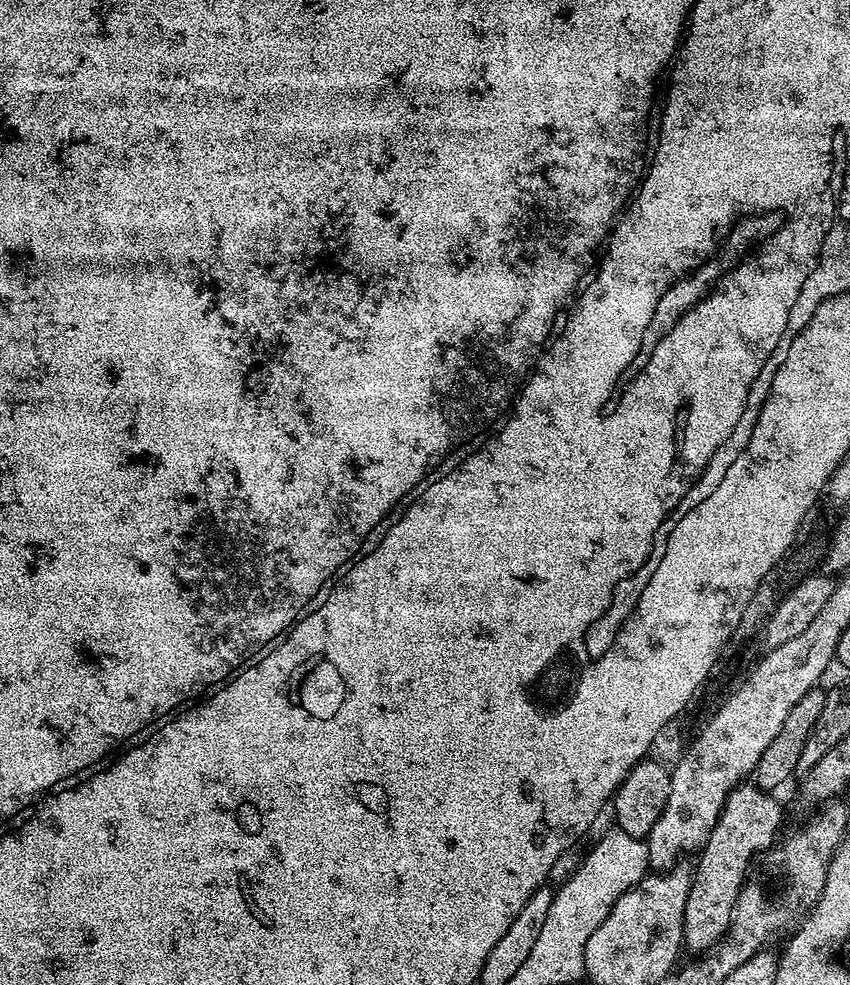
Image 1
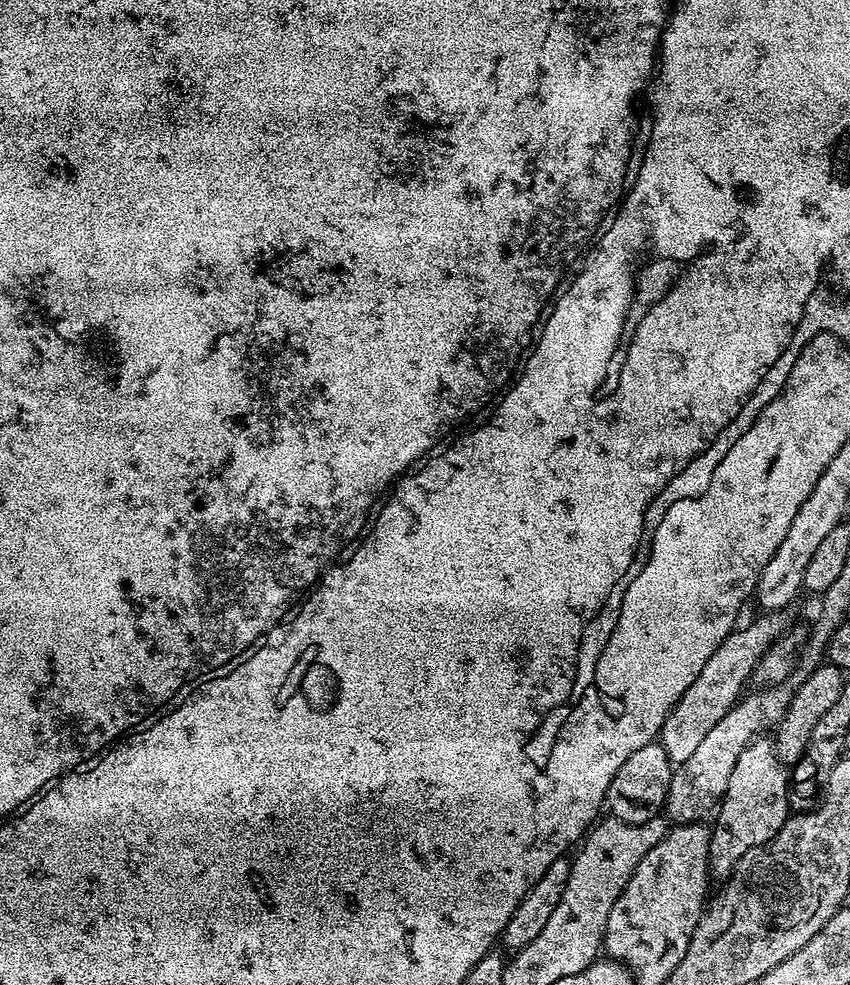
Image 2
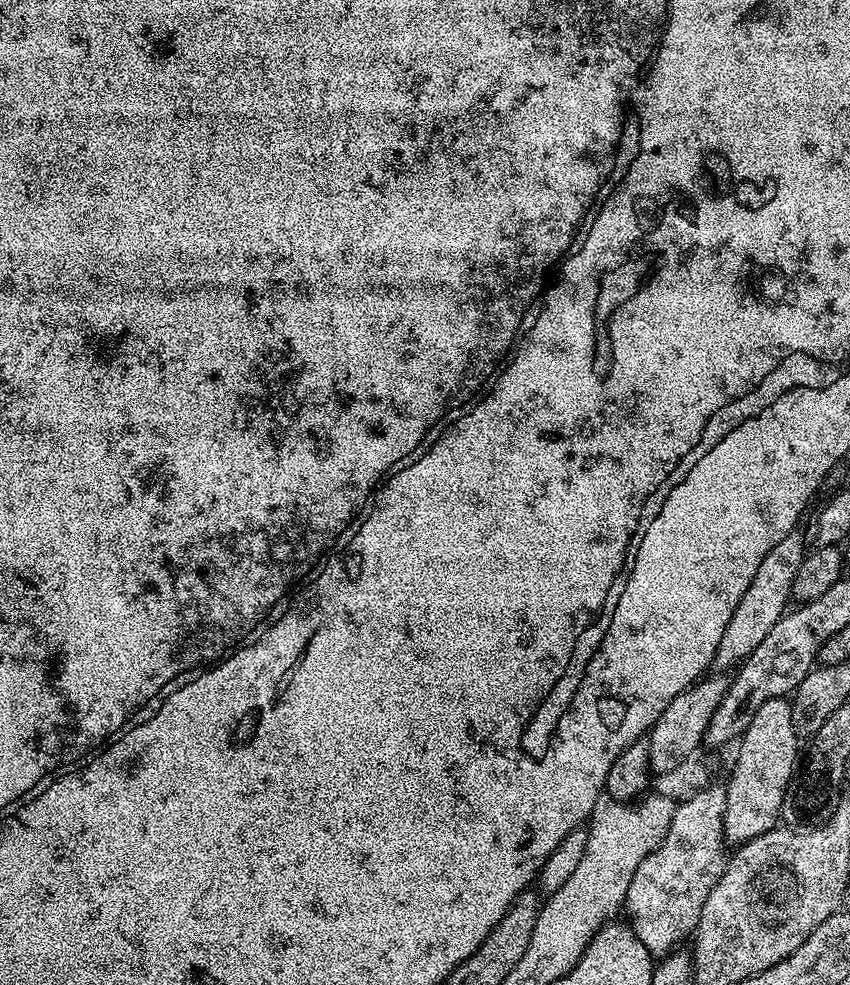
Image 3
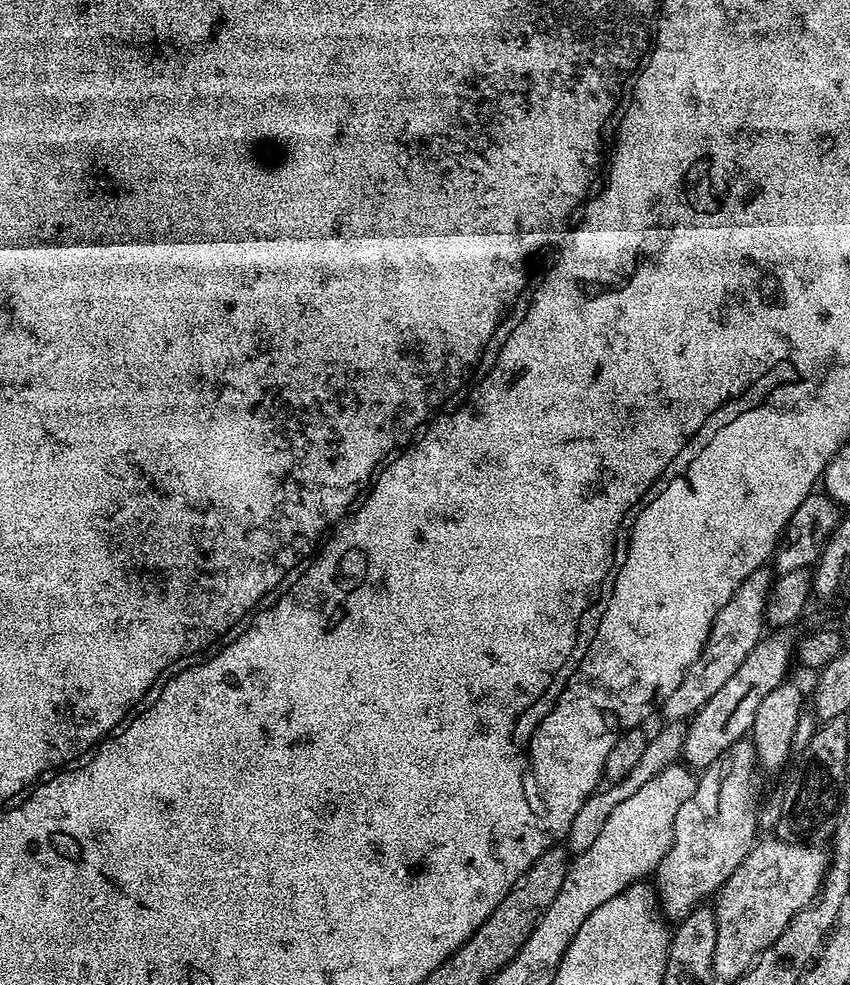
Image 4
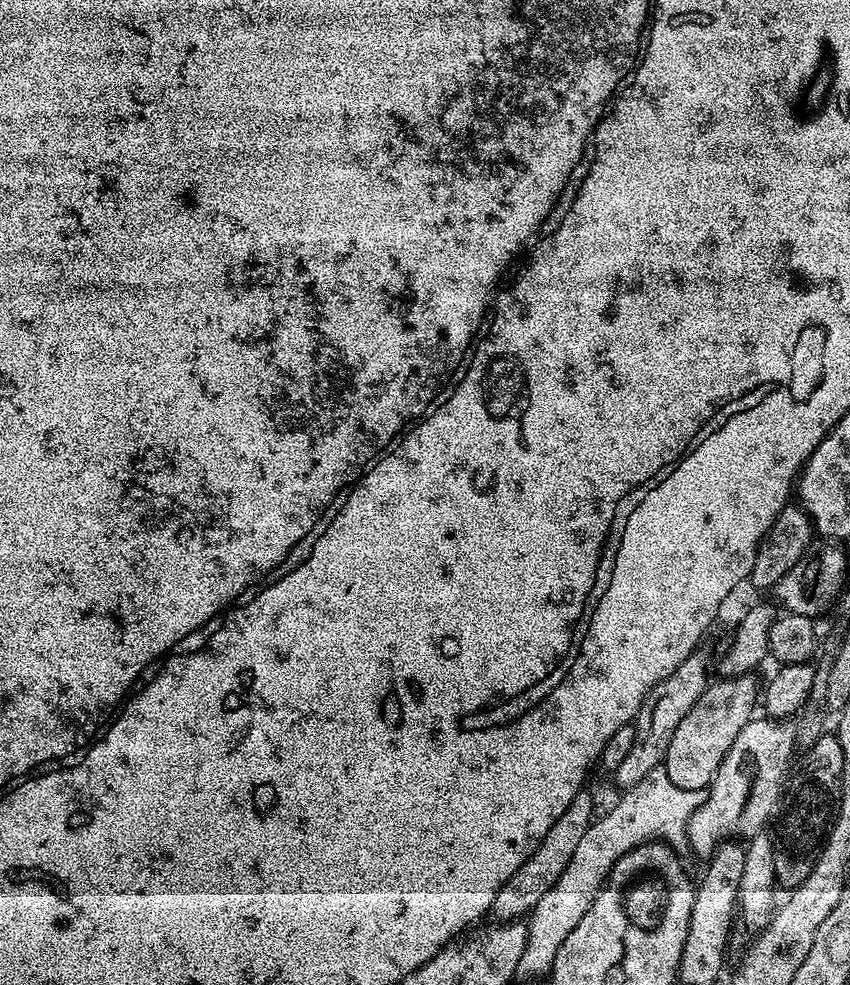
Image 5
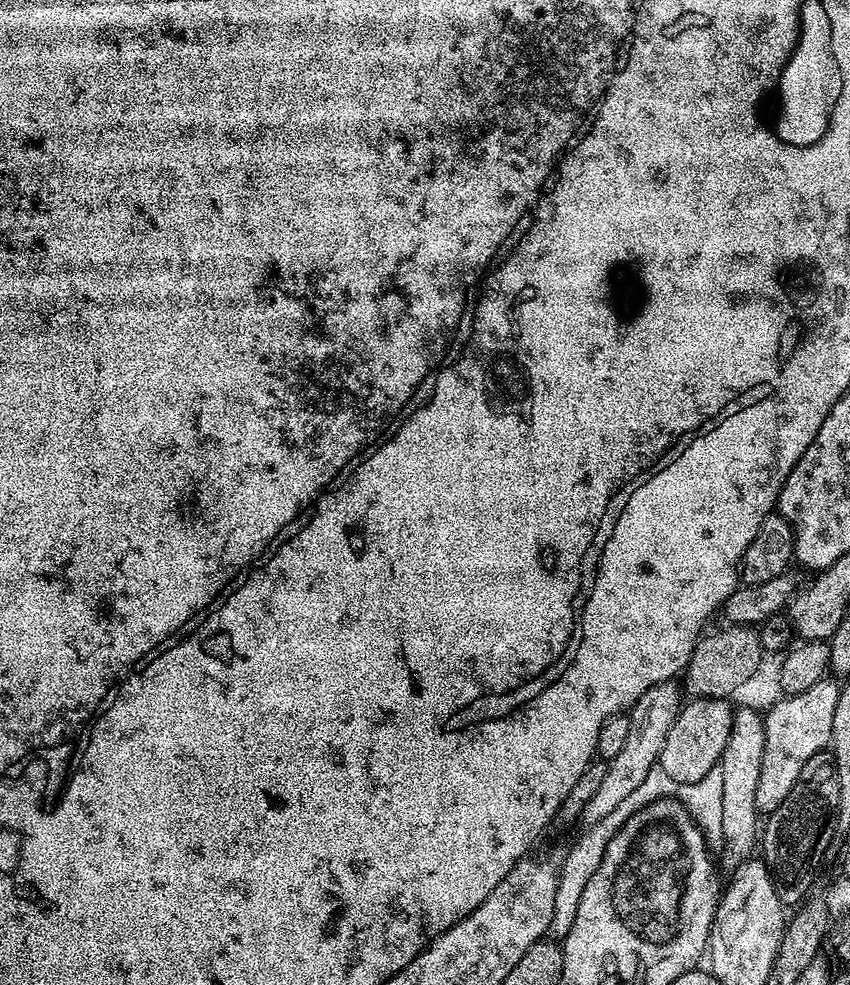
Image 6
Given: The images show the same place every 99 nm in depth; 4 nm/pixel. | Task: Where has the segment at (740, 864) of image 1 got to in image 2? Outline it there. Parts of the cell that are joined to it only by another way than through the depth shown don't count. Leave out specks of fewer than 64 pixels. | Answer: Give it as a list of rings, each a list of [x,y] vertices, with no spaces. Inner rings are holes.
[[[771,739],[751,740],[738,754],[730,782],[726,782],[726,794],[720,799],[715,813],[716,825],[711,825],[712,837],[708,843],[708,871],[717,881],[723,882],[731,876],[734,866],[751,848],[766,844],[782,830],[790,815],[788,806],[789,769],[776,757],[776,745]]]

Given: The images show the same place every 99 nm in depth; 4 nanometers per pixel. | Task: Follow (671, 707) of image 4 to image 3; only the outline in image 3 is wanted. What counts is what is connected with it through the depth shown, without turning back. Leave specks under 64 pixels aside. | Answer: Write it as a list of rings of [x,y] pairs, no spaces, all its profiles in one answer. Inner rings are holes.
[[[799,531],[790,533],[782,538],[782,542],[778,542],[778,546],[774,546],[774,550],[770,550],[770,554],[766,554],[766,558],[762,558],[762,566],[758,566],[754,582],[746,586],[746,594],[742,594],[742,602],[738,602],[734,609],[734,614],[722,634],[722,642],[718,642],[716,656],[712,660],[713,669],[728,670],[724,668],[731,669],[737,661],[743,662],[784,615],[792,600],[794,574],[798,574],[798,566],[802,566],[806,555],[804,540],[800,535]]]

